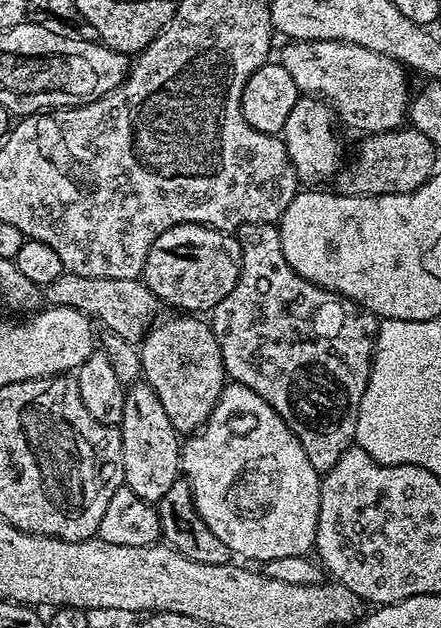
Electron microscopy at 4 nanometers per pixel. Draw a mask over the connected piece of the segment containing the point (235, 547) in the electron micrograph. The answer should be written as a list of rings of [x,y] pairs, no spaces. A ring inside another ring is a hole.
[[[233,383],[227,384],[223,388],[220,399],[216,403],[212,415],[206,420],[205,426],[185,438],[180,449],[180,469],[191,487],[195,510],[199,513],[200,519],[208,525],[212,535],[216,535],[217,539],[230,548],[234,555],[247,557],[250,561],[261,563],[272,559],[288,559],[288,555],[304,557],[314,549],[316,523],[320,515],[320,491],[322,490],[320,475],[316,471],[316,467],[312,467],[312,463],[308,463],[308,455],[304,455],[304,447],[300,447],[300,439],[296,439],[296,435],[287,427],[284,419],[280,419],[280,415],[276,415],[273,407],[264,399],[260,399],[260,395],[256,395],[256,391]]]

